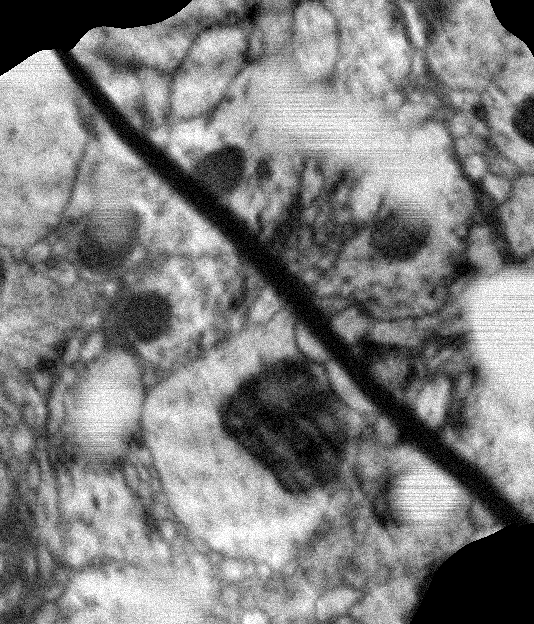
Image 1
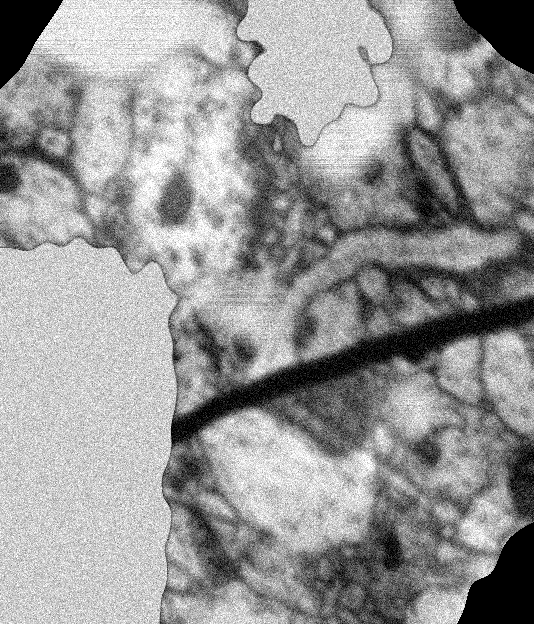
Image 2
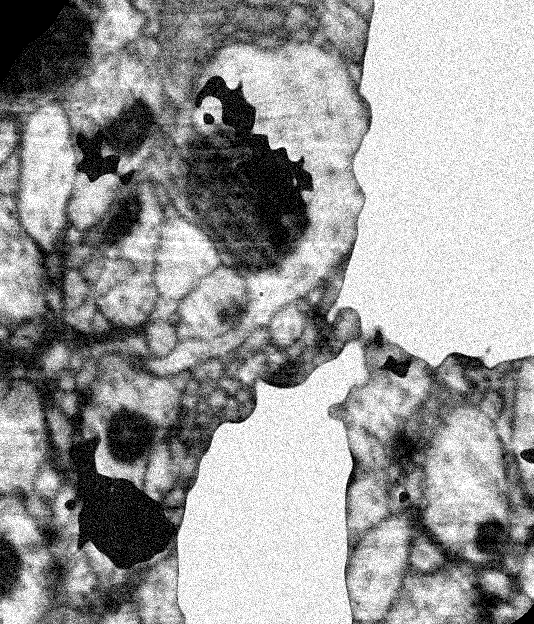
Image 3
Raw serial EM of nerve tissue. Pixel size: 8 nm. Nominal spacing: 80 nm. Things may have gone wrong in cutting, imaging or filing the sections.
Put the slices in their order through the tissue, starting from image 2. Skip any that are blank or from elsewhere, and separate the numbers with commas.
2, 3, 1

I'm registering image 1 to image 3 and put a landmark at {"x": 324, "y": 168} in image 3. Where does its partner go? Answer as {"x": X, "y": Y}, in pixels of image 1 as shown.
{"x": 208, "y": 454}

